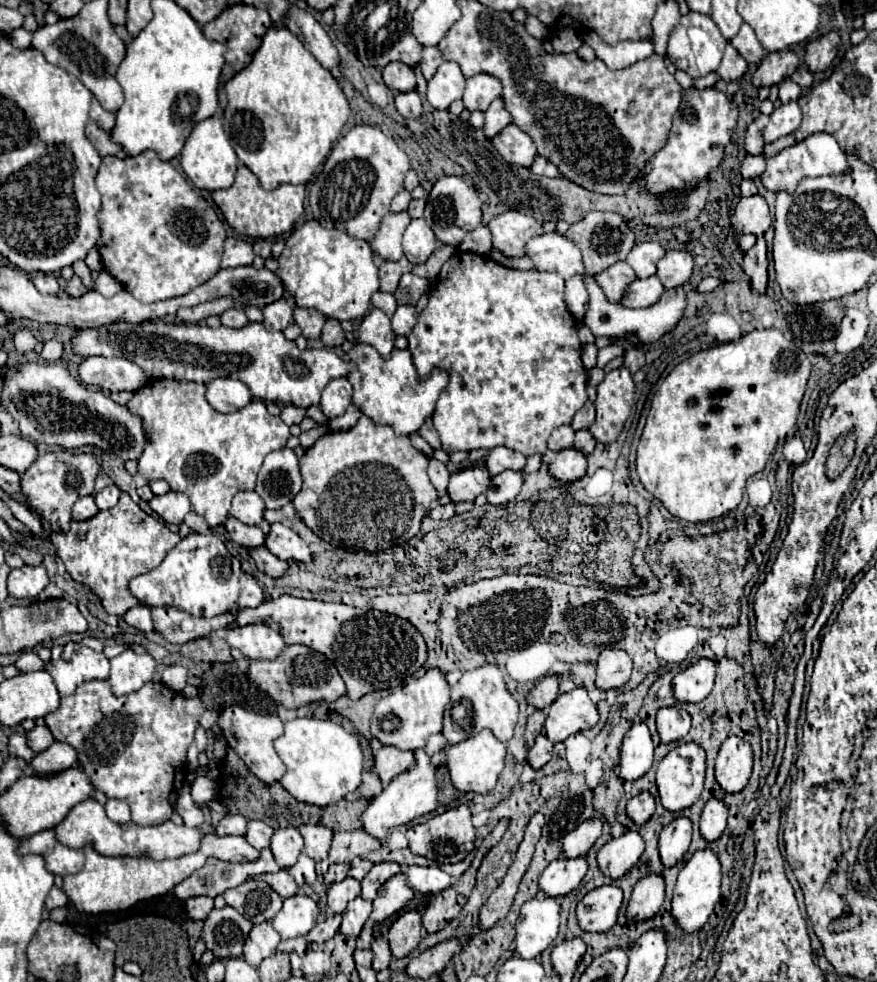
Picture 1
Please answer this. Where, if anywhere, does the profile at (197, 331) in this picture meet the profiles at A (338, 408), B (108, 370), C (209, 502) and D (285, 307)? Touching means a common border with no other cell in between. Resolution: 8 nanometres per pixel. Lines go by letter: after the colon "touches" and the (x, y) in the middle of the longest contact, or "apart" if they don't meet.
A: touches (326, 385)
B: touches (122, 357)
C: touches (177, 379)
D: touches (270, 330)

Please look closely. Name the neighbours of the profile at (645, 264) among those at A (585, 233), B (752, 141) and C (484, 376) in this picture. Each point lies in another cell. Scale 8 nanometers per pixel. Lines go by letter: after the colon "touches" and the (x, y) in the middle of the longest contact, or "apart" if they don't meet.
A: touches (630, 251)
B: apart
C: apart

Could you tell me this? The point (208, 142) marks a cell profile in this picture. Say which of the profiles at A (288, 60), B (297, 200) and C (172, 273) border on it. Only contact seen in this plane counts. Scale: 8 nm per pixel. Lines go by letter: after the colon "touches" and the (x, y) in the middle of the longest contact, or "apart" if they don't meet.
A: touches (228, 139)
B: touches (231, 184)
C: touches (187, 178)

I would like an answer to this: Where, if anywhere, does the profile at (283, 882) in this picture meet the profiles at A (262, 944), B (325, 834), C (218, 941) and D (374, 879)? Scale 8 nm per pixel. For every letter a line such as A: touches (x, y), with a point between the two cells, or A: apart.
A: apart
B: apart
C: apart
D: apart

